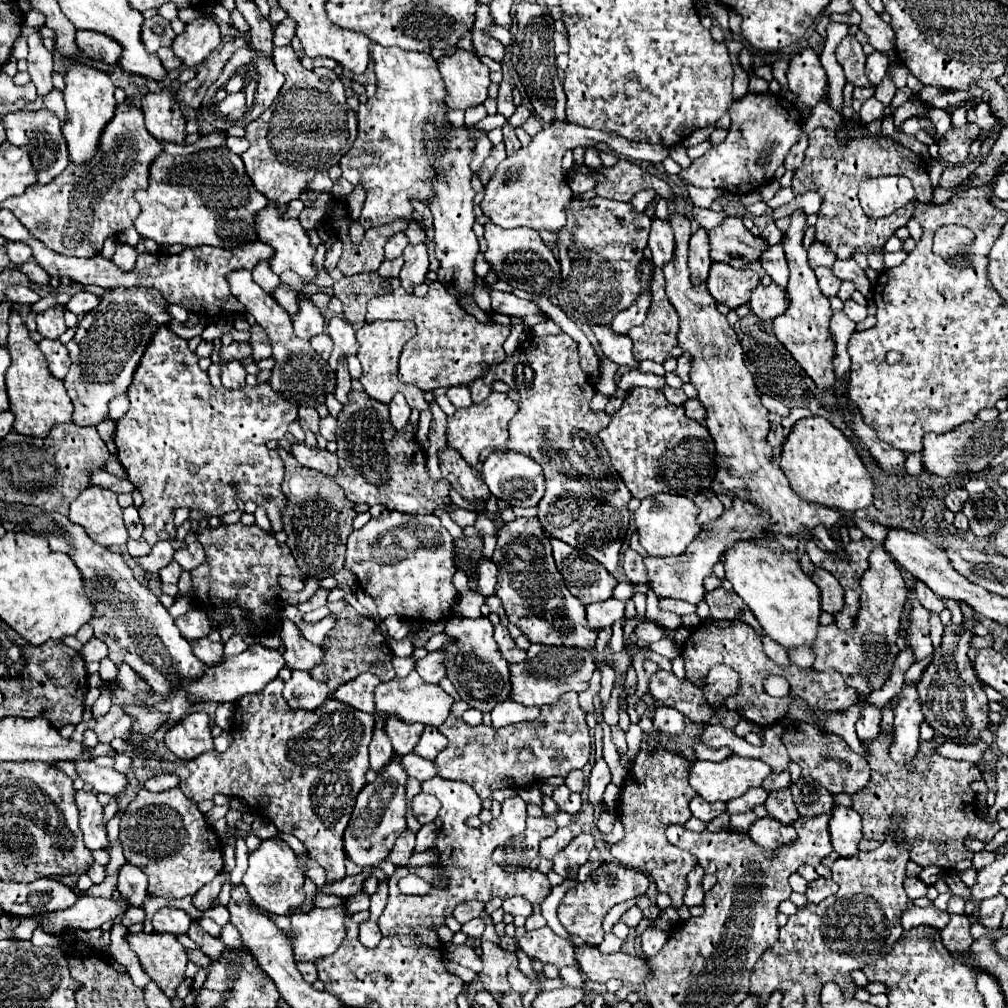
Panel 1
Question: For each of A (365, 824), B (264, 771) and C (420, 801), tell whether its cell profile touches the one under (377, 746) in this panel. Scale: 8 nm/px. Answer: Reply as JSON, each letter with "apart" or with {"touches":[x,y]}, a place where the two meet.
{"A":{"touches":[386,765]},"B":{"touches":[371,741]},"C":"apart"}

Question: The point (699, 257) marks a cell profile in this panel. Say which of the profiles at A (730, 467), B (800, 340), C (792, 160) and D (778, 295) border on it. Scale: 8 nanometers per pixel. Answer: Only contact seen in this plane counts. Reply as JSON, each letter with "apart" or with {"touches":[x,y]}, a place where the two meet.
{"A":{"touches":[688,265]},"B":"apart","C":"apart","D":"apart"}

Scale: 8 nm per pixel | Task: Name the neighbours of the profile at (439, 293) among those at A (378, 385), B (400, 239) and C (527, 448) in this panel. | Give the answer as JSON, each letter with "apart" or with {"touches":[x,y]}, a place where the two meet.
{"A":{"touches":[404,344]},"B":"apart","C":{"touches":[484,368]}}

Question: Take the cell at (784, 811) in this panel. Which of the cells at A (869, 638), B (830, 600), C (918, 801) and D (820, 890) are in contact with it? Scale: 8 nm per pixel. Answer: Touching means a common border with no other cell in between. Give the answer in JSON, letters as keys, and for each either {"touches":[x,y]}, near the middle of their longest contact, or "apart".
{"A":"apart","B":"apart","C":"apart","D":"apart"}

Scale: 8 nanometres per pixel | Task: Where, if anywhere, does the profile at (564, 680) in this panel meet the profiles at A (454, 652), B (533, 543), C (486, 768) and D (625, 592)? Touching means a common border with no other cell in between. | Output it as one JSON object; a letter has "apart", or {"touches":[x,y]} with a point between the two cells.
{"A":{"touches":[510,681]},"B":{"touches":[562,646]},"C":{"touches":[559,697]},"D":"apart"}

